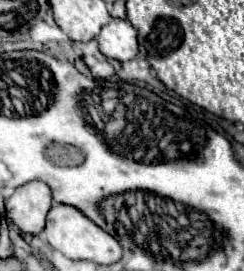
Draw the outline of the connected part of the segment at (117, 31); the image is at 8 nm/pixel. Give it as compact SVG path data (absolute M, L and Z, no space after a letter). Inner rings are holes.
M112 19L108 25L102 27L98 35L100 51L110 57L118 59L120 63L130 61L138 55L138 31L132 27L128 19Z

